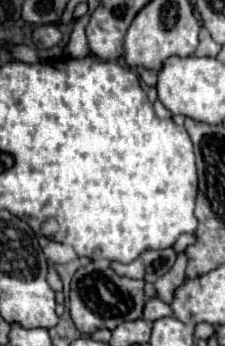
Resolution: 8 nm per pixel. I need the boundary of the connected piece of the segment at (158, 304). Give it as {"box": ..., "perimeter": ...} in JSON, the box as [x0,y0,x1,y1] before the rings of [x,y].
{"box":[143,297,173,321],"perimeter":[[[151,297],[151,299],[145,303],[143,319],[145,319],[145,321],[157,321],[157,319],[167,317],[167,315],[171,315],[171,313],[173,313],[173,311],[171,311],[171,307],[169,307],[165,301],[161,301],[159,297]]]}

